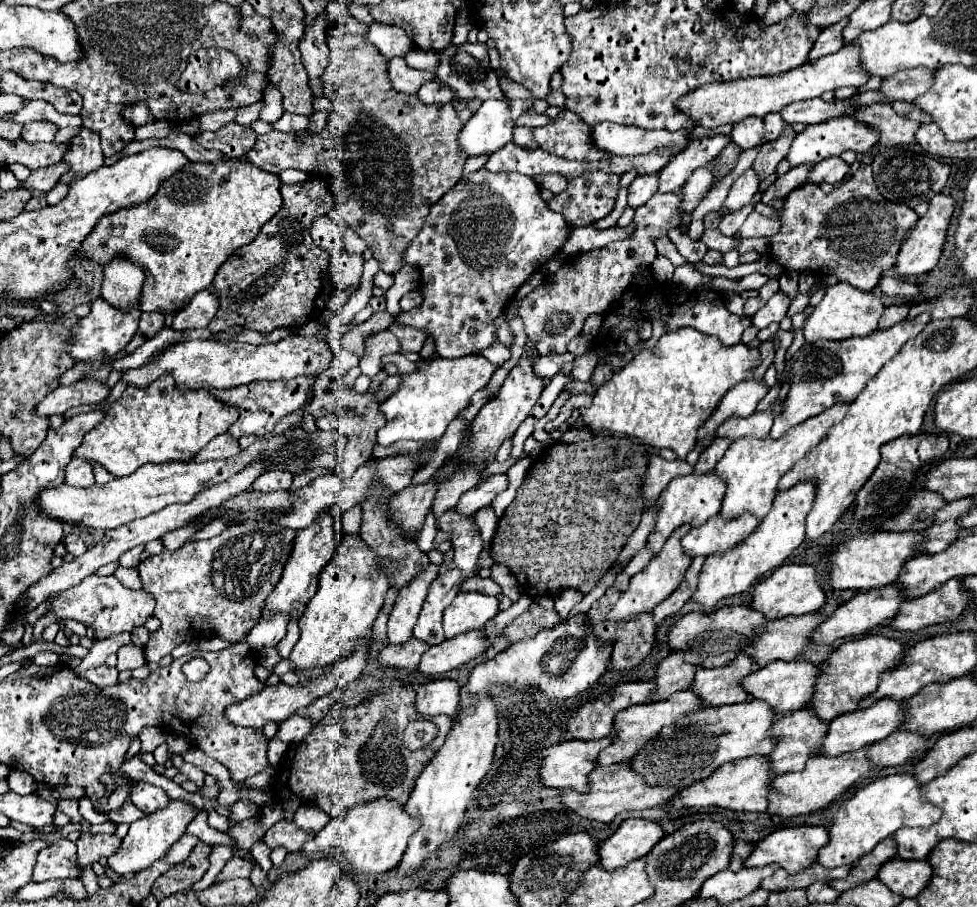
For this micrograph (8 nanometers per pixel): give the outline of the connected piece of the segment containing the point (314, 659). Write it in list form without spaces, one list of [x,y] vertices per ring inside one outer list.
[[[345,533],[335,549],[333,559],[319,575],[317,593],[309,599],[305,613],[299,617],[301,637],[289,657],[297,671],[331,665],[339,657],[349,655],[355,641],[365,641],[383,605],[387,589],[389,579],[385,579],[377,555],[373,555],[359,533]]]

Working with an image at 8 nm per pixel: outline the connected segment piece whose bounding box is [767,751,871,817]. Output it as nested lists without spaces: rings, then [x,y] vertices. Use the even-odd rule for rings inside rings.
[[[865,751],[857,753],[843,753],[837,757],[825,757],[825,755],[813,755],[809,763],[805,763],[803,771],[797,773],[785,773],[777,775],[771,781],[769,789],[769,815],[779,815],[779,817],[793,817],[793,815],[805,815],[819,811],[827,807],[833,799],[837,799],[847,787],[851,787],[859,777],[863,777],[869,771],[871,763],[865,759]]]

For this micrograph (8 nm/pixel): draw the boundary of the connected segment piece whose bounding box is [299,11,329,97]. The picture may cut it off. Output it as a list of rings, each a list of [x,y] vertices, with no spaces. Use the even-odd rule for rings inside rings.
[[[323,11],[317,15],[317,21],[309,23],[305,29],[303,41],[299,43],[301,61],[309,73],[309,85],[313,89],[315,97],[321,97],[321,73],[329,65],[329,47],[325,41],[325,29],[327,29],[327,13]]]

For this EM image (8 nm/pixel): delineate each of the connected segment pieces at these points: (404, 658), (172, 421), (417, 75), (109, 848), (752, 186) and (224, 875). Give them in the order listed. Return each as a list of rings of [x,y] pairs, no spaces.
[[[411,637],[409,643],[401,643],[401,647],[393,647],[389,645],[387,649],[381,651],[379,655],[379,663],[403,669],[403,671],[415,671],[417,663],[421,661],[421,655],[429,649],[429,643],[421,643],[421,639]]]
[[[161,375],[161,379],[157,379],[157,383],[151,383],[149,387],[127,387],[123,395],[109,405],[101,425],[93,427],[83,437],[83,445],[75,451],[75,455],[87,461],[101,463],[113,477],[127,477],[145,463],[187,461],[195,457],[211,439],[215,439],[221,433],[227,433],[227,429],[237,421],[237,417],[237,407],[213,399],[209,391],[177,391],[173,377]]]
[[[395,57],[389,61],[389,79],[393,87],[401,93],[417,93],[421,83],[427,83],[429,79],[435,79],[433,71],[417,71],[405,63],[405,59]]]
[[[85,832],[81,833],[75,845],[77,845],[77,869],[83,873],[85,867],[91,867],[101,857],[115,855],[115,851],[119,851],[121,847],[121,839],[117,835],[103,833],[93,835],[91,832]]]
[[[747,169],[729,189],[729,197],[725,199],[725,205],[723,209],[729,209],[729,211],[737,211],[741,207],[745,207],[751,197],[759,191],[759,179],[757,179],[757,173],[751,169]]]
[[[233,857],[227,861],[227,865],[221,869],[221,873],[215,877],[215,883],[221,883],[225,879],[237,879],[237,877],[249,877],[253,869],[253,861],[247,861],[247,859],[239,859],[239,857]]]

